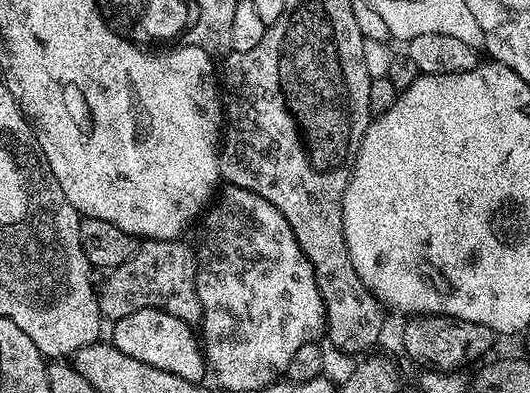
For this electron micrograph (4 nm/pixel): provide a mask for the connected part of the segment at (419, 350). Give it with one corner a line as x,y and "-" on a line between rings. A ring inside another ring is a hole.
441,313
412,315
404,325
404,349
428,371
454,373
463,370
471,361
487,358
492,349
494,334
482,323
470,323
457,317
444,317
-
488,353
488,354
487,354
-
480,357
480,358
479,358

